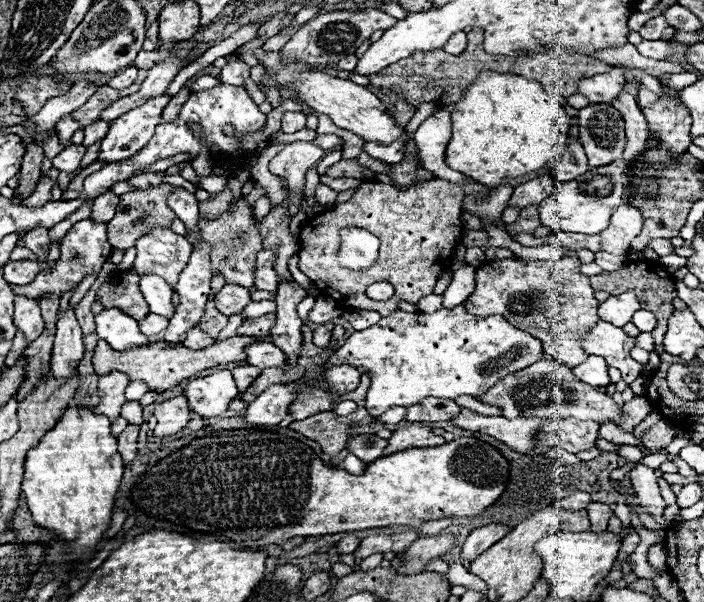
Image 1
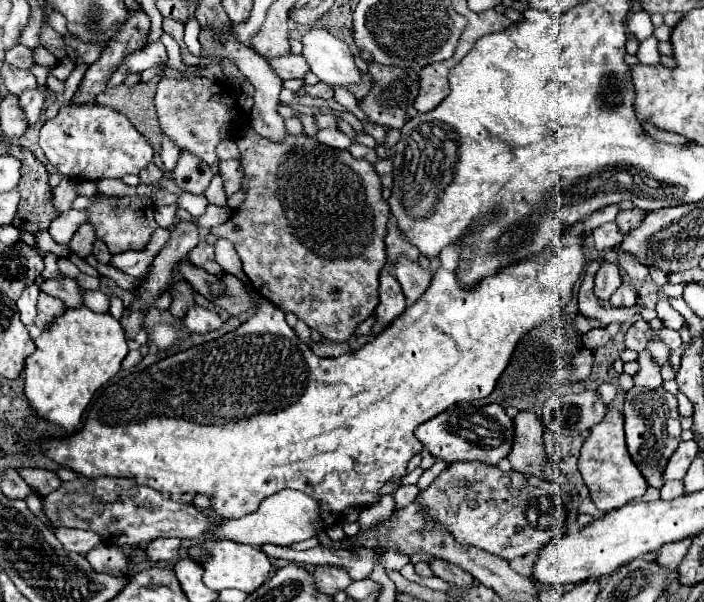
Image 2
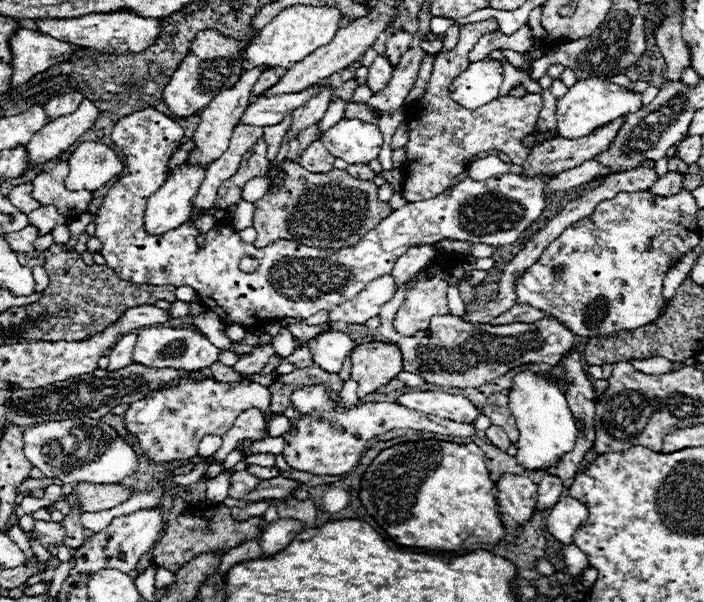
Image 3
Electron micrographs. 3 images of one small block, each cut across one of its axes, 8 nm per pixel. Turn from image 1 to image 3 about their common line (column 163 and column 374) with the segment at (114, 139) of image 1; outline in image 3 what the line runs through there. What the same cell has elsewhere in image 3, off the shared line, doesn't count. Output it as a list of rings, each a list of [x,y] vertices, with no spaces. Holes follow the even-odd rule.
[[[410,48],[402,56],[398,68],[392,72],[390,84],[382,92],[378,92],[376,96],[372,96],[368,100],[368,106],[372,106],[374,110],[378,110],[380,116],[390,116],[396,110],[400,110],[402,104],[404,104],[404,98],[408,96],[408,92],[412,90],[412,86],[416,82],[420,60],[422,60],[424,54],[426,52],[422,48],[414,48],[414,50]]]

